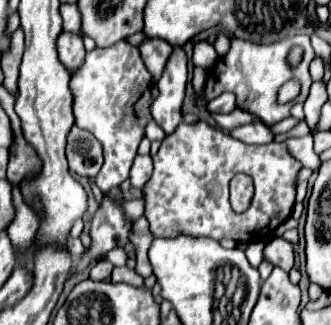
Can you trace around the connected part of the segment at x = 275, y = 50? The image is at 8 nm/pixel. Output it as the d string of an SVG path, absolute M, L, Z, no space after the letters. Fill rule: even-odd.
M296 35L296 37L288 37L276 45L270 47L260 47L254 43L244 43L244 41L232 41L230 51L226 57L218 59L216 67L208 73L208 81L206 81L206 89L204 89L204 97L206 101L222 95L224 91L230 91L236 95L236 105L242 111L248 111L252 115L256 115L266 127L272 127L274 123L286 119L290 115L290 107L294 103L304 103L308 97L308 89L312 85L310 73L308 73L308 65L314 59L314 49L310 45L310 37L306 35ZM292 47L302 47L302 61L292 67L288 63L288 53ZM288 79L298 79L302 83L302 91L300 95L286 103L286 105L278 105L276 97L278 97L278 89L282 87L282 83L286 83Z

